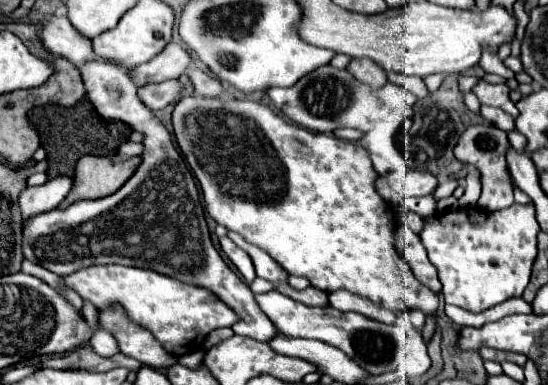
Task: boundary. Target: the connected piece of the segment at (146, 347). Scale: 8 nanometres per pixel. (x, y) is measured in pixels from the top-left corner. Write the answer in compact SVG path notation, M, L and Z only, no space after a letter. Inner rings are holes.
M115 305L115 309L111 307L99 313L99 323L105 331L109 331L119 341L119 349L123 355L133 357L143 365L155 369L167 369L177 363L177 357L169 355L155 341L155 337L151 337L147 329L133 325L119 305Z

